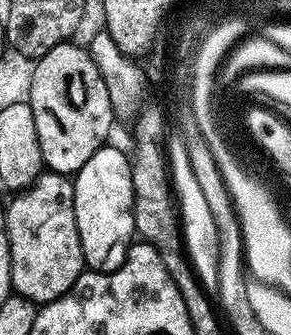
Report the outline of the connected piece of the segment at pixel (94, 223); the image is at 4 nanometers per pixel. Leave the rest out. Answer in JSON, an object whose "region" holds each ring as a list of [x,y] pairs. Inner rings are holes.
{"region":[[[101,148],[72,177],[75,222],[79,226],[79,242],[83,246],[86,269],[114,272],[123,266],[129,245],[134,243],[133,165],[130,157],[117,148]]]}

